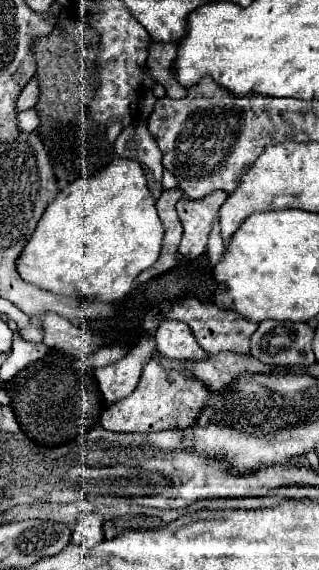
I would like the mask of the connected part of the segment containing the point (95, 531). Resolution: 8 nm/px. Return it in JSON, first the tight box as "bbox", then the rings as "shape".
{"bbox":[73,514,103,548],"shape":[[[83,514],[79,518],[77,530],[73,532],[73,542],[85,548],[93,548],[95,544],[103,542],[103,516],[101,514]]]}

